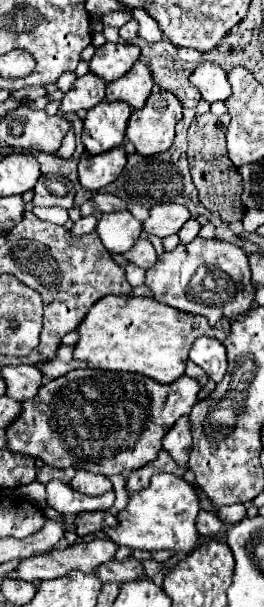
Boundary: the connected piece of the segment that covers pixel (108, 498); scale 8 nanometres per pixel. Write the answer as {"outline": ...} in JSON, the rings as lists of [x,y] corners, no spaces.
{"outline":[[[50,480],[46,484],[46,500],[62,516],[72,516],[78,512],[110,510],[115,501],[115,493],[111,490],[100,496],[84,496],[60,480]]]}

